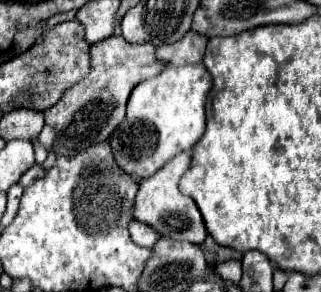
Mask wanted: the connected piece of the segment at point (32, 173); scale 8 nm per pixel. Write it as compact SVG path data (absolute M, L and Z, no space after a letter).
M34 165L34 167L20 179L20 185L22 185L22 187L28 187L34 179L38 179L38 177L42 177L42 175L46 175L46 169L44 169L42 165Z

